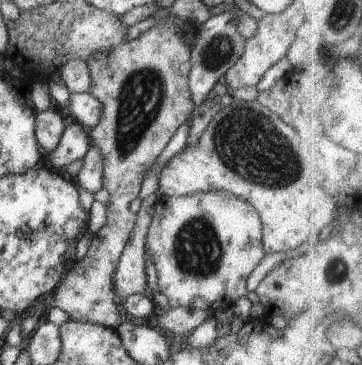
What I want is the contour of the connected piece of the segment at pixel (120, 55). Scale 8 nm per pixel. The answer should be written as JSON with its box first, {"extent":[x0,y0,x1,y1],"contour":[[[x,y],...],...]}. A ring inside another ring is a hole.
{"extent":[50,19,194,330],"contour":[[[166,19],[156,23],[142,36],[120,43],[108,52],[95,53],[88,59],[92,86],[90,94],[102,103],[100,122],[88,130],[91,146],[99,146],[103,152],[104,188],[110,193],[110,202],[106,205],[107,221],[99,231],[93,234],[92,243],[87,254],[80,262],[73,262],[63,275],[63,279],[50,294],[50,306],[64,311],[70,319],[81,323],[94,323],[112,330],[121,325],[122,316],[118,311],[114,273],[116,263],[120,260],[122,249],[130,240],[136,226],[136,214],[130,211],[130,202],[139,197],[139,192],[148,170],[171,141],[181,124],[188,121],[194,110],[189,91],[189,72],[191,71],[191,26],[186,26],[178,19]]]}

